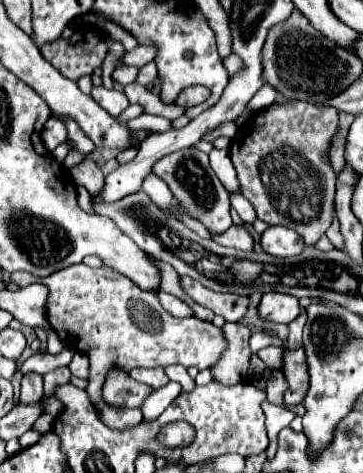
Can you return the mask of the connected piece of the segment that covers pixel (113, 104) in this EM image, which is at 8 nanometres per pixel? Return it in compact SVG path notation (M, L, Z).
M92 87L92 99L104 107L104 111L108 111L110 115L120 115L126 107L128 107L128 99L124 93L118 91L108 91L104 87Z

